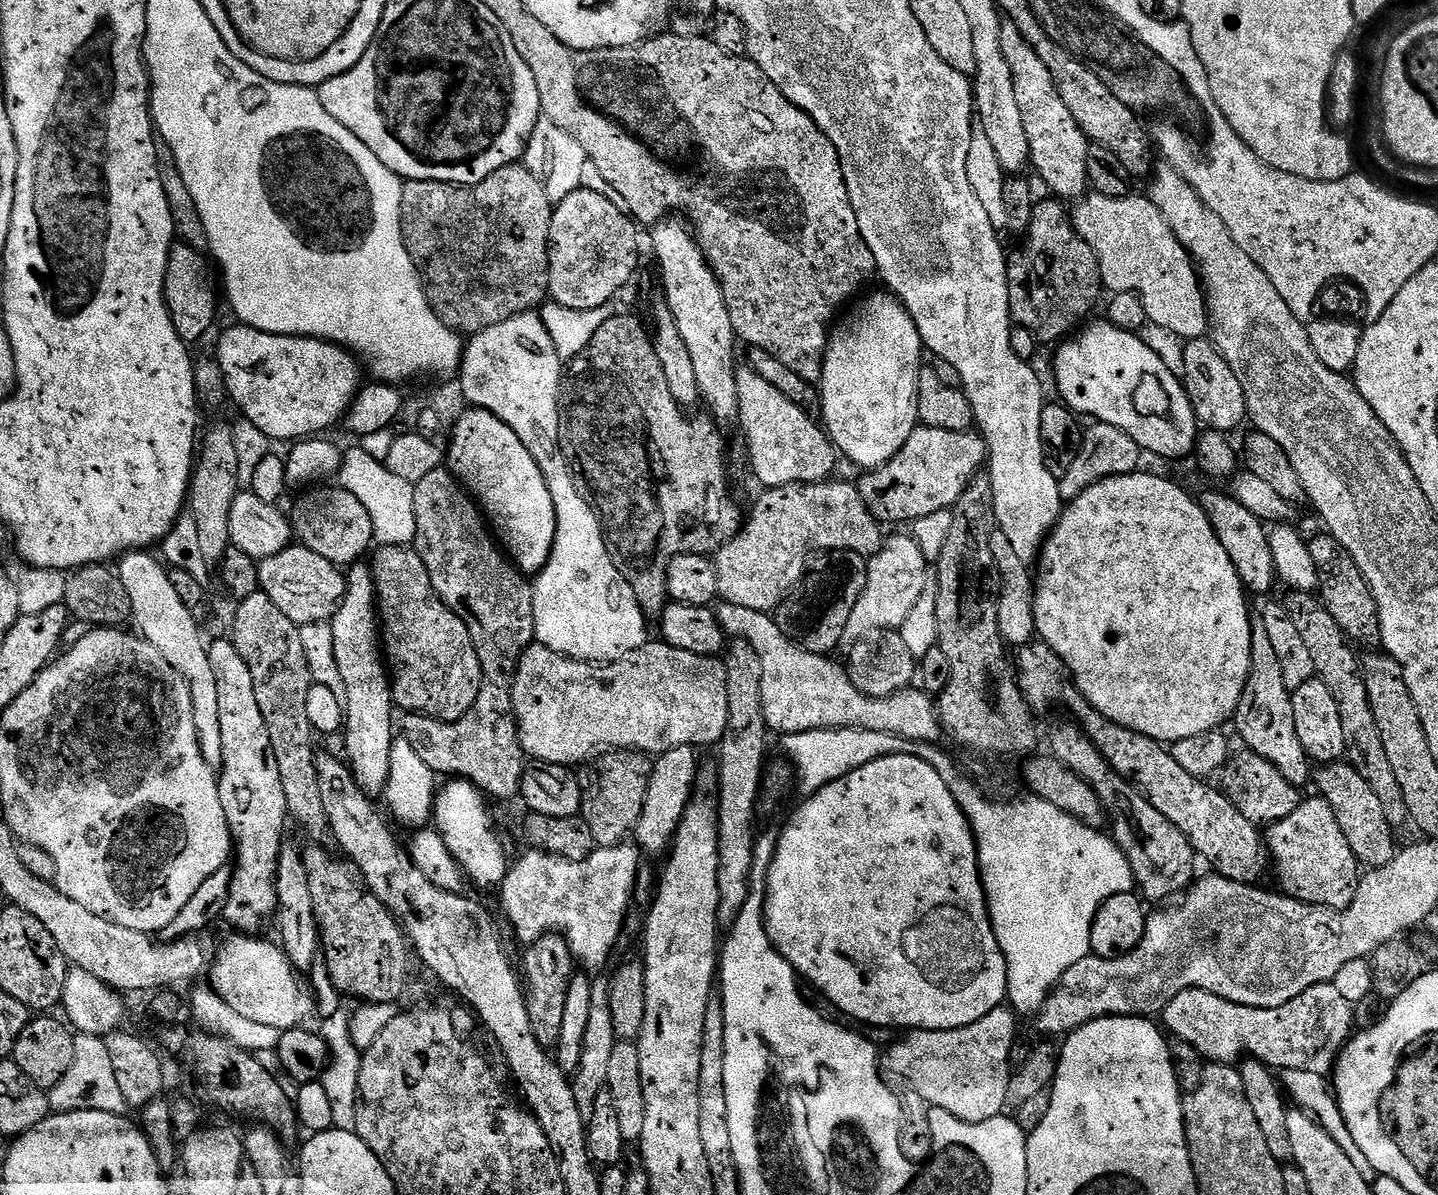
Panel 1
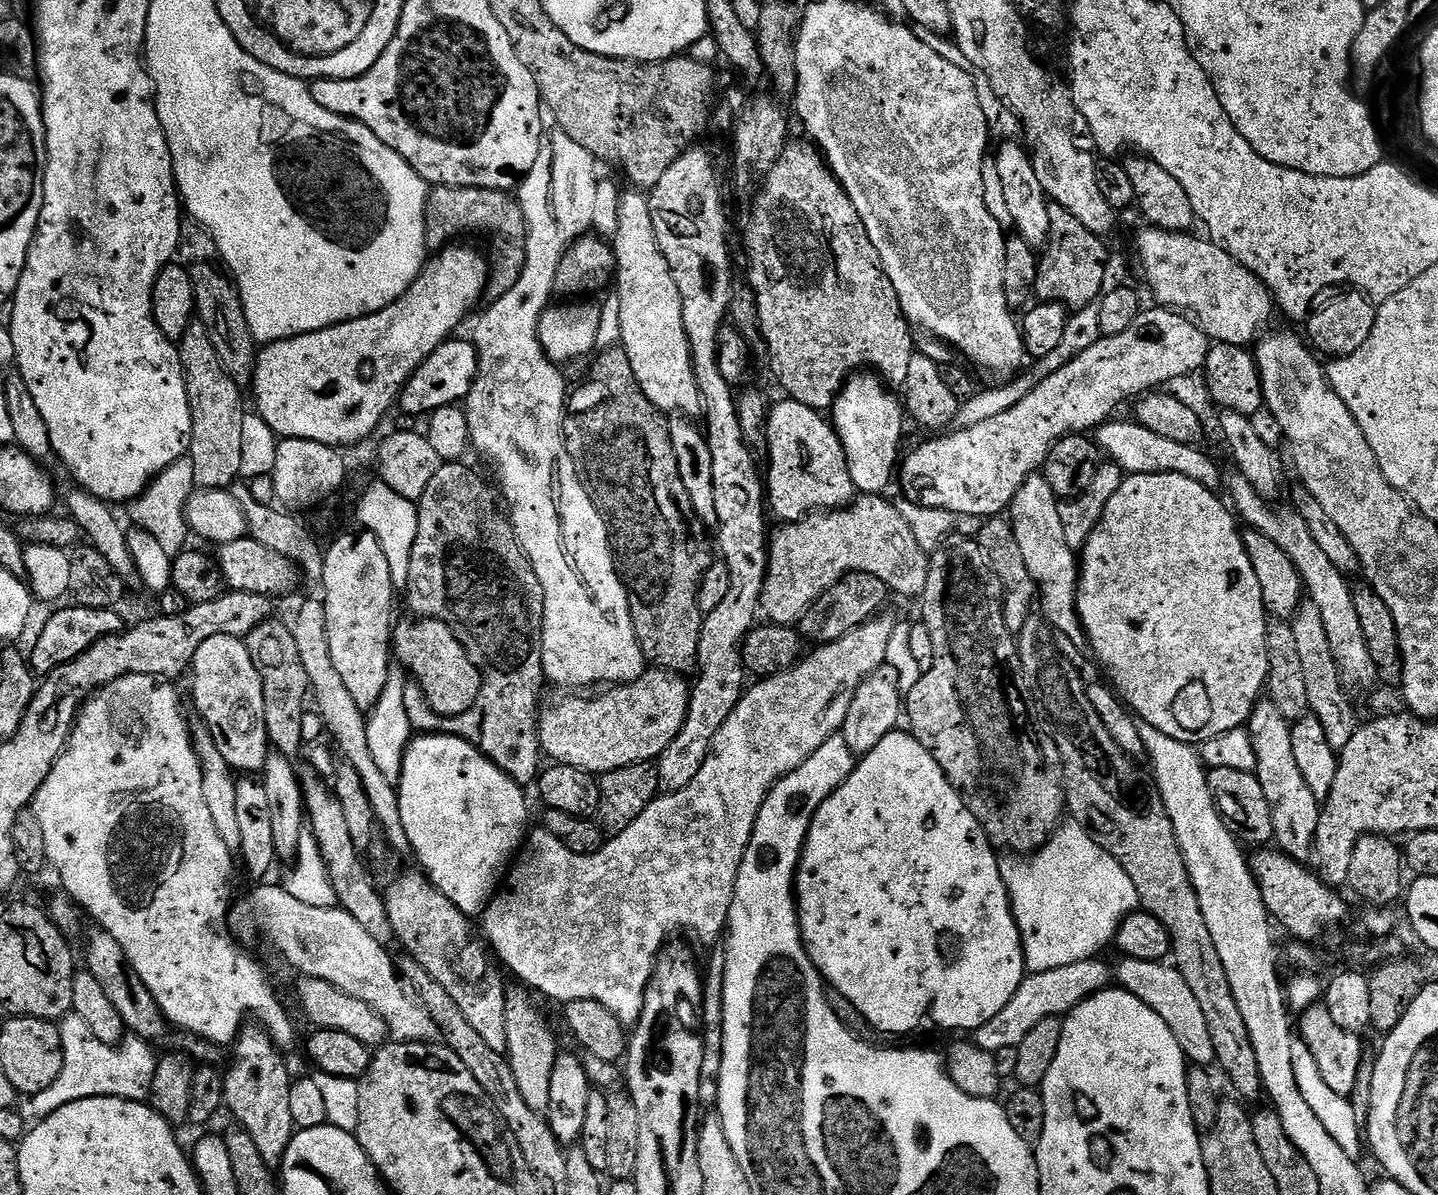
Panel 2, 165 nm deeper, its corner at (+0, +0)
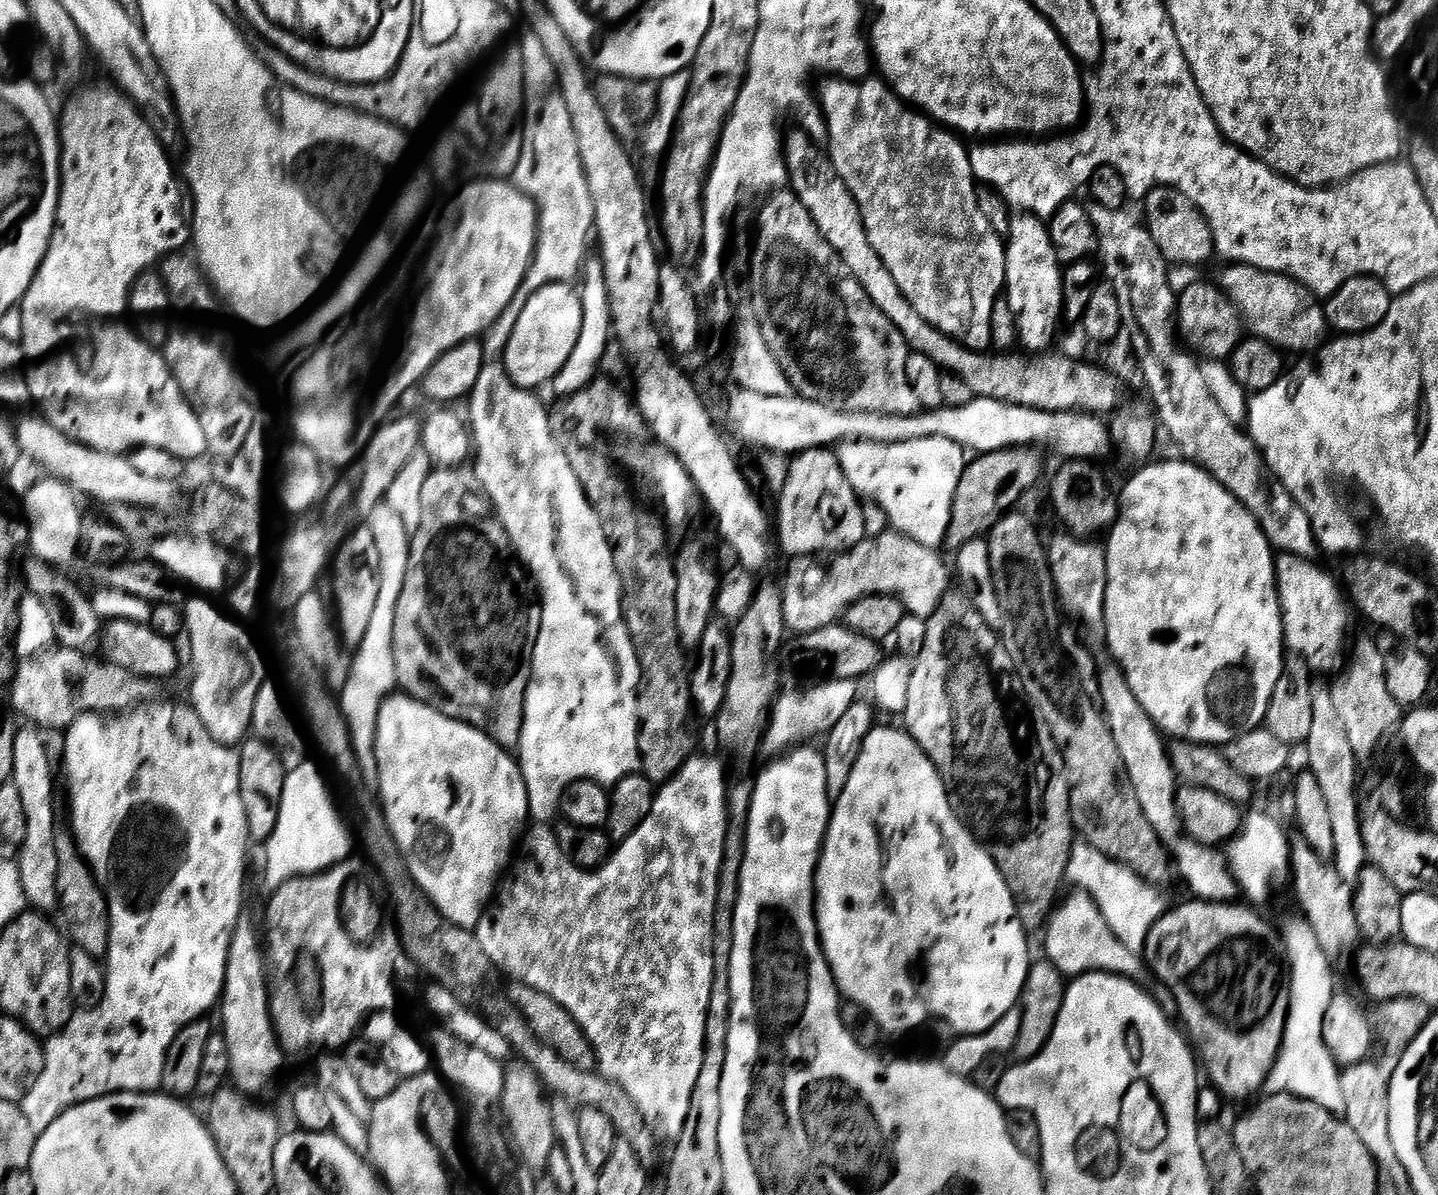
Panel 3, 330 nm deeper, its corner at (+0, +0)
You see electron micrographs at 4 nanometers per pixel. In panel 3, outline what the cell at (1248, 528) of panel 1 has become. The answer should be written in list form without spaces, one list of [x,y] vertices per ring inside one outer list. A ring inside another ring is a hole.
[[[1280,554],[1276,556],[1276,591],[1280,593],[1280,612],[1284,616],[1285,645],[1291,651],[1293,648],[1313,673],[1339,673],[1346,664],[1349,605],[1337,577],[1335,580],[1312,560]]]

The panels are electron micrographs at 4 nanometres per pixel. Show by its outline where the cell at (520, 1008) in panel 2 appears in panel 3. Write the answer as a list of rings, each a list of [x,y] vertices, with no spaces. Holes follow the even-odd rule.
[[[522,1060],[515,1061],[516,1064],[512,1065],[511,1064],[505,1069],[505,1076],[504,1076],[504,1088],[503,1088],[503,1094],[500,1099],[500,1106],[502,1106],[502,1110],[504,1112],[504,1122],[507,1128],[507,1131],[509,1132],[511,1141],[513,1142],[513,1145],[515,1146],[515,1149],[519,1152],[518,1156],[519,1159],[521,1160],[522,1164],[529,1169],[534,1175],[538,1176],[541,1175],[542,1173],[545,1173],[548,1170],[548,1162],[549,1162],[549,1156],[553,1152],[553,1150],[556,1148],[557,1145],[557,1138],[556,1134],[553,1130],[553,1120],[551,1116],[551,1108],[550,1108],[550,1102],[545,1090],[545,1087],[543,1085],[542,1080],[539,1078],[535,1070],[533,1070],[530,1065],[528,1065],[526,1062]]]

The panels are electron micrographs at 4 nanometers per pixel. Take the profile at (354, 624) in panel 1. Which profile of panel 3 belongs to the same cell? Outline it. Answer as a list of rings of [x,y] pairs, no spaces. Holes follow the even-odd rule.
[[[361,526],[340,545],[334,557],[335,597],[334,604],[340,607],[338,632],[345,645],[357,646],[366,636],[370,627],[370,618],[378,603],[380,584],[380,555],[374,542],[374,534],[366,526]]]

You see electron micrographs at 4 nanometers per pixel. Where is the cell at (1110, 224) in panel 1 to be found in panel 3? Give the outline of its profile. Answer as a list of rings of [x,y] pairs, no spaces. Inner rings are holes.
[[[1235,262],[1229,263],[1227,265],[1228,269],[1225,270],[1224,273],[1221,274],[1220,280],[1218,279],[1218,287],[1221,292],[1225,292],[1228,297],[1231,298],[1232,304],[1236,307],[1241,314],[1243,323],[1246,325],[1247,331],[1248,328],[1253,337],[1258,340],[1265,340],[1267,344],[1274,345],[1275,348],[1279,348],[1281,350],[1287,350],[1289,348],[1292,352],[1304,352],[1307,353],[1309,350],[1315,350],[1321,345],[1325,343],[1326,335],[1324,336],[1324,332],[1327,333],[1329,331],[1328,319],[1324,317],[1324,304],[1321,303],[1317,297],[1312,295],[1312,291],[1309,288],[1305,288],[1303,284],[1300,283],[1299,280],[1294,280],[1290,276],[1283,276],[1281,272],[1267,272],[1266,270],[1262,270],[1261,268],[1255,268],[1254,266],[1250,266],[1249,264],[1237,264]]]

